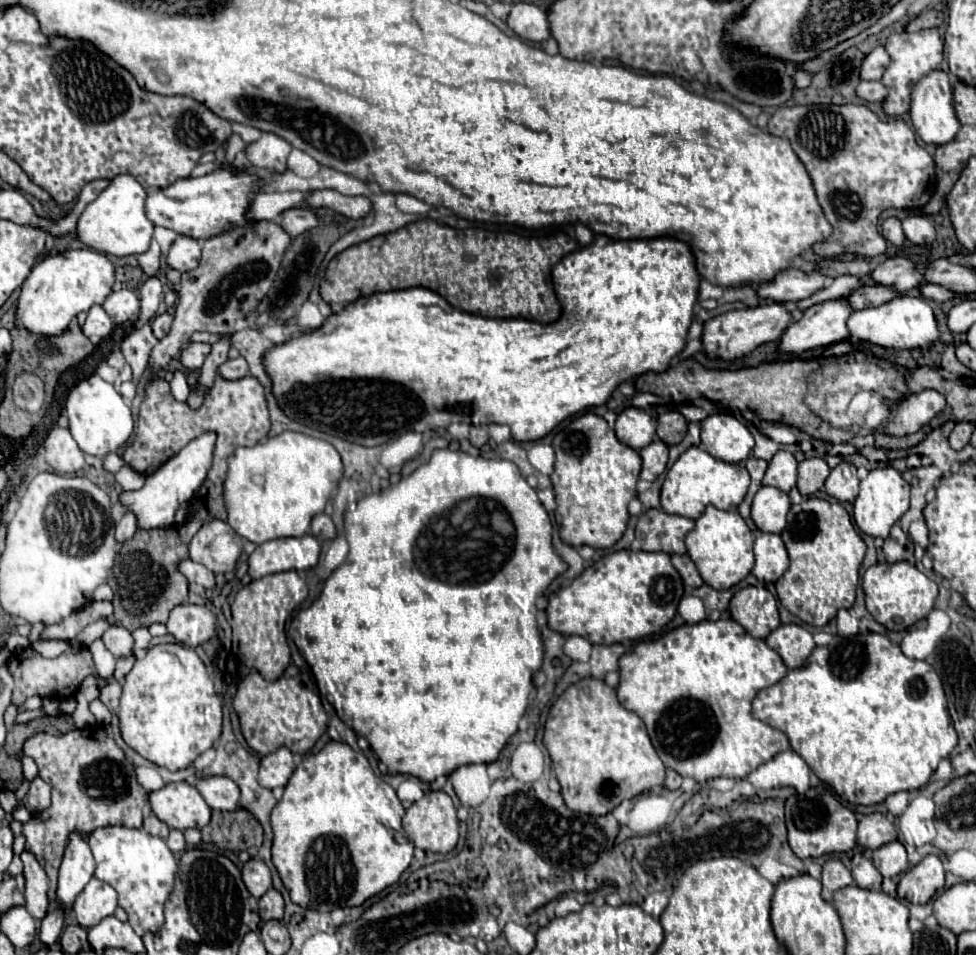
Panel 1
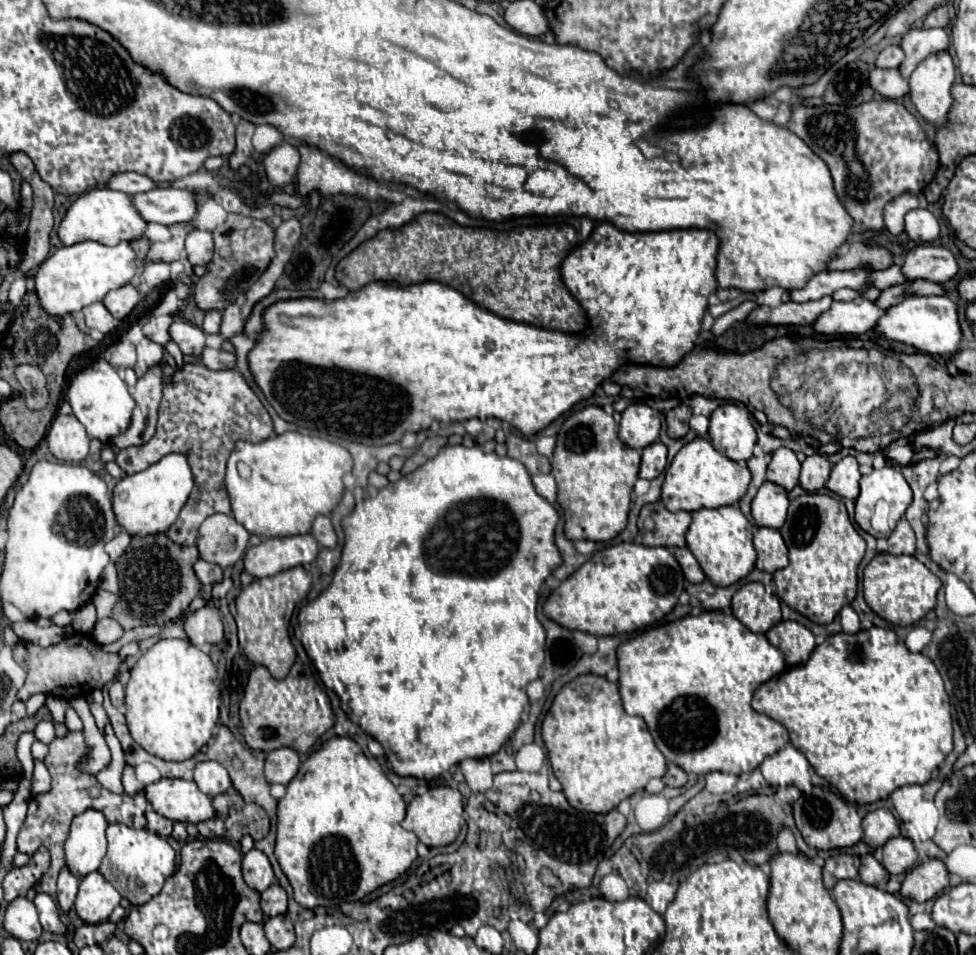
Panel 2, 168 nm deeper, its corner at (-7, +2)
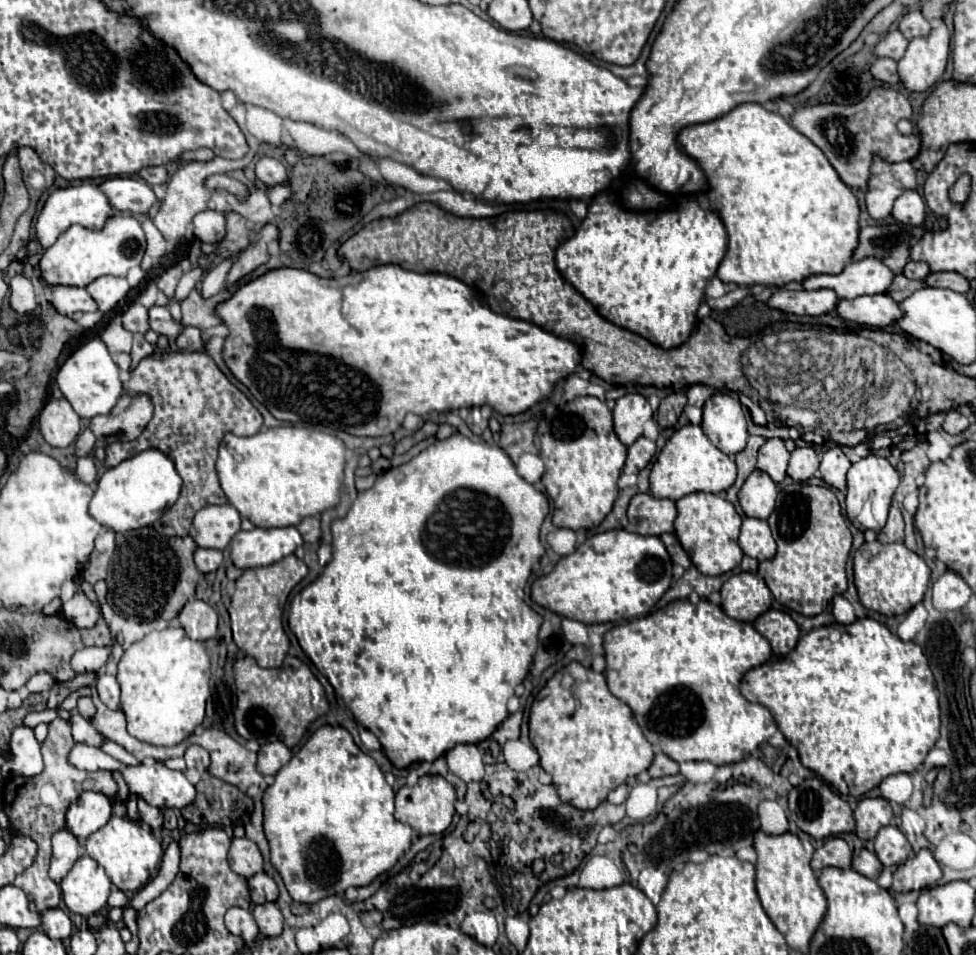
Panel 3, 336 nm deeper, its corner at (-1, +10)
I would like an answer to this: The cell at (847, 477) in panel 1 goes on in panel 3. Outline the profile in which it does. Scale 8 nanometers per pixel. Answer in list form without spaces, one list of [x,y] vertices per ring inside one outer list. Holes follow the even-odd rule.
[[[832,447],[824,453],[822,457],[822,463],[820,463],[820,473],[822,473],[822,479],[838,489],[838,491],[846,491],[846,473],[850,469],[850,459],[842,453],[840,447]]]

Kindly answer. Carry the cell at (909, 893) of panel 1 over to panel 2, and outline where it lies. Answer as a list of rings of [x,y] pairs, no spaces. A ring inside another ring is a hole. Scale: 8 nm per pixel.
[[[928,859],[906,873],[900,895],[912,901],[928,901],[948,889],[948,871],[940,859]]]

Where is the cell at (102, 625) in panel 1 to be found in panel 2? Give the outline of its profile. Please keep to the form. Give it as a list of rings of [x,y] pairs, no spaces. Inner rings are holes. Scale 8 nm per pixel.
[[[98,589],[92,601],[94,601],[96,609],[98,609],[98,617],[108,617],[110,611],[112,611],[112,607],[114,607],[114,603],[116,603],[116,597],[112,593],[108,593],[108,591]]]

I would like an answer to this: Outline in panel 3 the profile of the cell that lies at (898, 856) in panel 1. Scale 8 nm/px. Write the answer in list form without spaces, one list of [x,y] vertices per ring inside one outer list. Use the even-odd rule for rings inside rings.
[[[882,827],[876,835],[876,855],[880,859],[880,863],[884,867],[892,867],[892,865],[900,865],[908,859],[908,855],[912,853],[912,847],[906,839],[906,835],[894,827]]]

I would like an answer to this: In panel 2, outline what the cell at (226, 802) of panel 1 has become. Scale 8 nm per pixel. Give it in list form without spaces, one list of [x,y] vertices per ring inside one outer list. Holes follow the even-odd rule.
[[[202,761],[194,767],[194,781],[198,789],[210,797],[226,793],[232,787],[228,771],[218,761]]]

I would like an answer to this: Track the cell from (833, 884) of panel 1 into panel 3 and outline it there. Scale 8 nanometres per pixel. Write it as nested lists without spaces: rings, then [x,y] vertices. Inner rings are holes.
[[[830,837],[824,841],[824,845],[820,849],[814,851],[812,857],[812,869],[814,873],[822,871],[824,867],[840,867],[846,869],[852,863],[852,849],[848,847],[848,843],[840,837]]]

